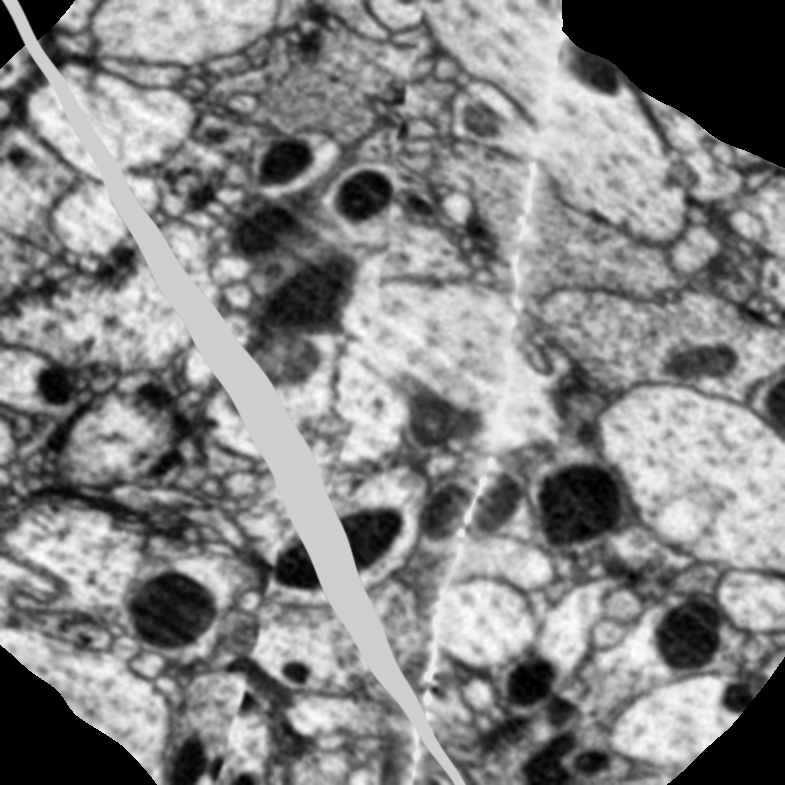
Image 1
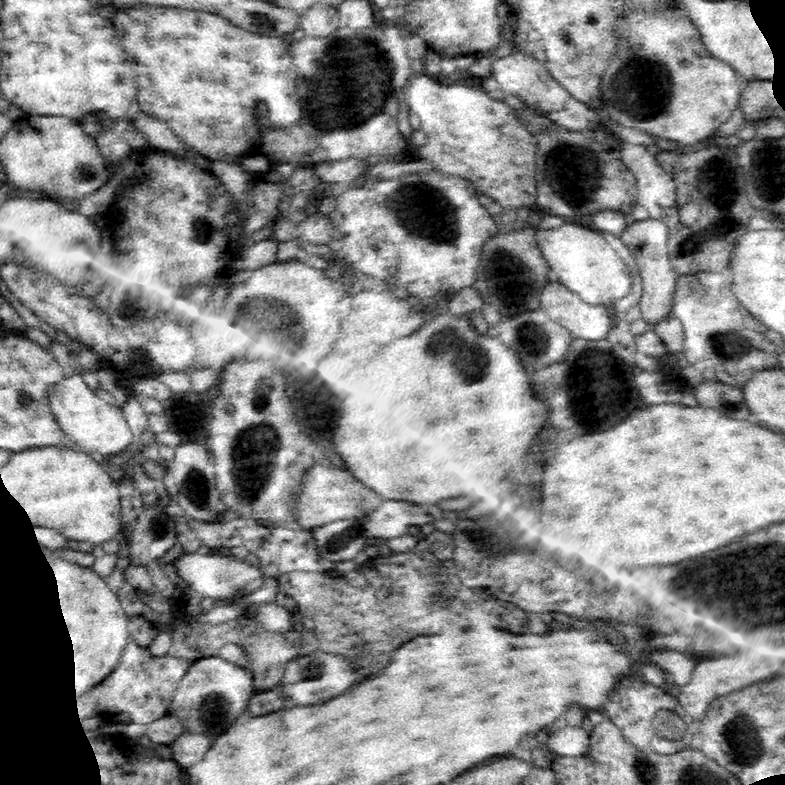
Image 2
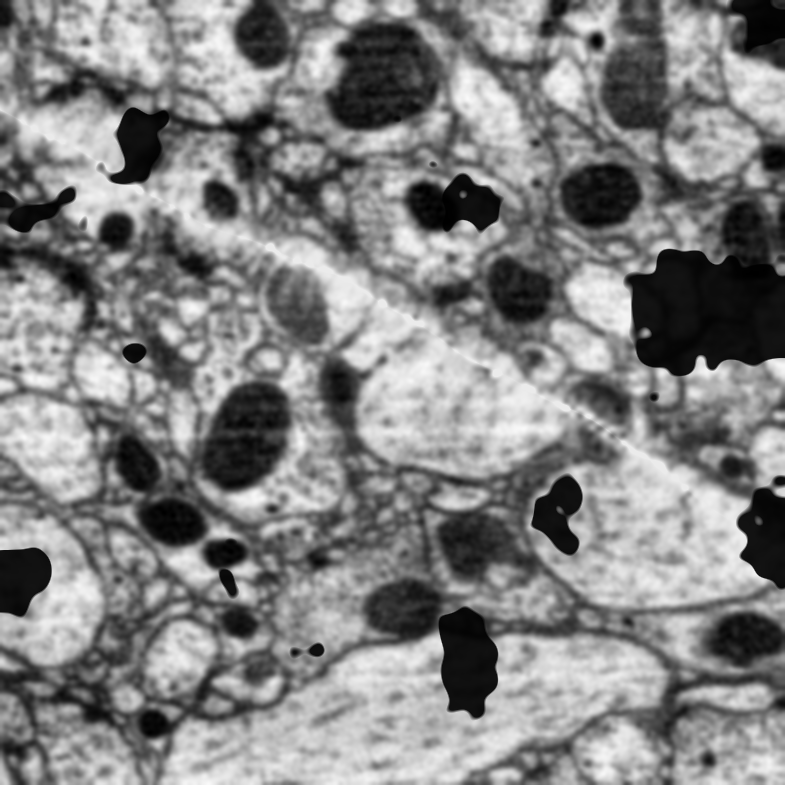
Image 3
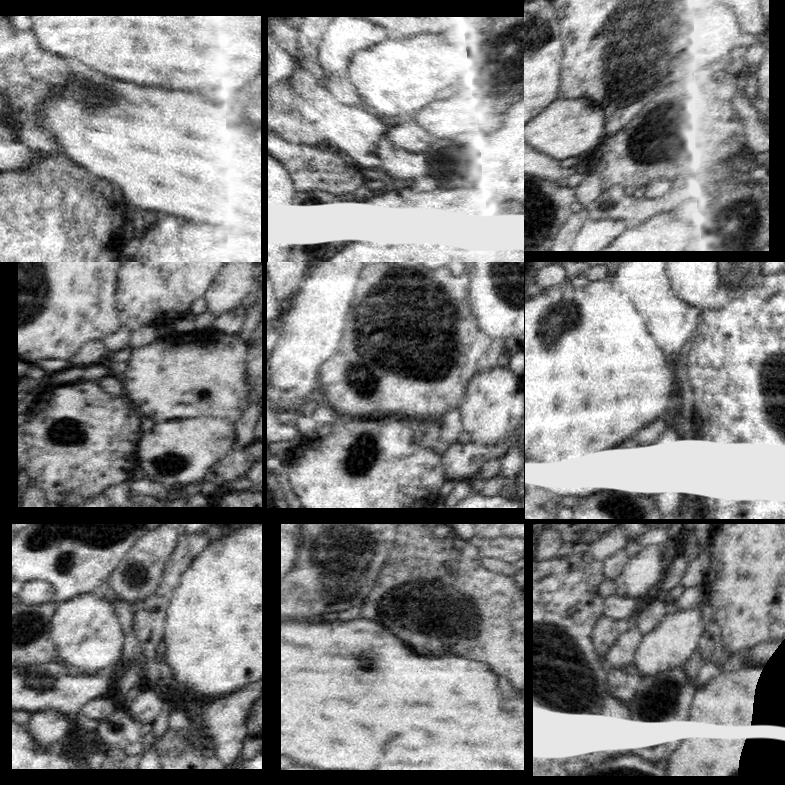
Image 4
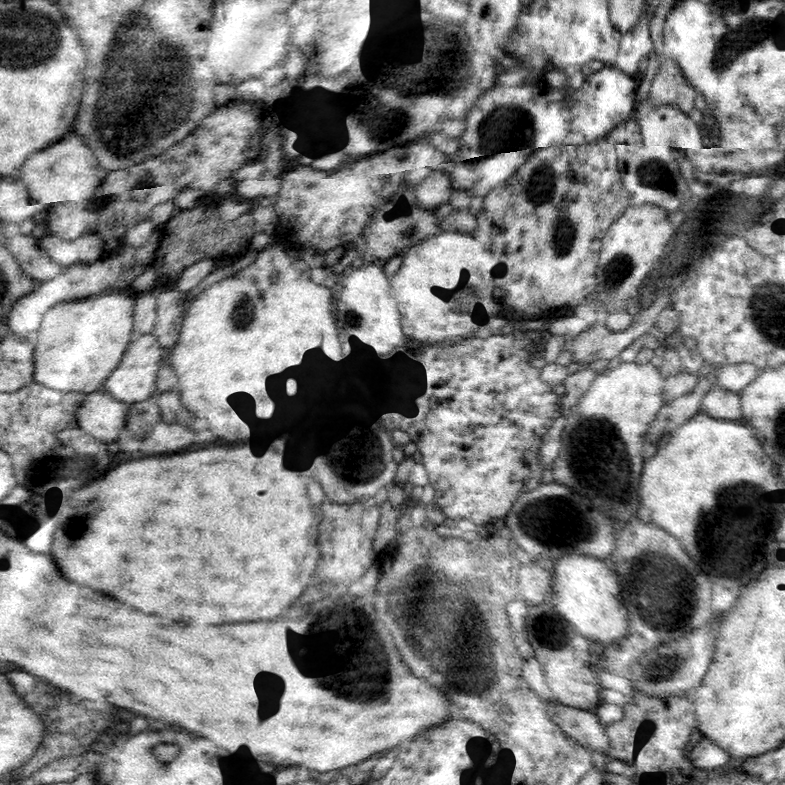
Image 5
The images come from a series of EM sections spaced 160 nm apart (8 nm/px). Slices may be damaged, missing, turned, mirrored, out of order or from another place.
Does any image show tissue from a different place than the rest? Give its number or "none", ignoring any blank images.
none

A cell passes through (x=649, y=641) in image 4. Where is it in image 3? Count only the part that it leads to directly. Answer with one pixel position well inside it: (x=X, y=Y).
(x=98, y=371)

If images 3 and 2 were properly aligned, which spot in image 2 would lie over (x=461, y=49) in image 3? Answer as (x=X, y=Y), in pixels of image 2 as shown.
(x=418, y=47)

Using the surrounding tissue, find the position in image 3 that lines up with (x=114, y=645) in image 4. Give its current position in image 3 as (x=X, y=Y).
(x=158, y=645)

